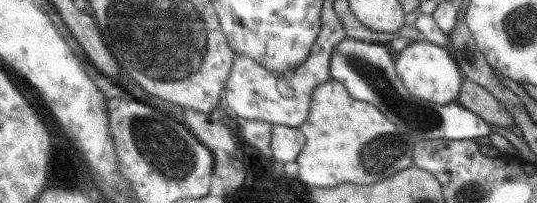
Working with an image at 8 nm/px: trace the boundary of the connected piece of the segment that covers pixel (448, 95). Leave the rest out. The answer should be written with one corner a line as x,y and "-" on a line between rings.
413,41
399,52
395,59
398,76
415,96
423,97
437,104
457,103
459,92
459,65
451,58
451,54
442,47
429,41

